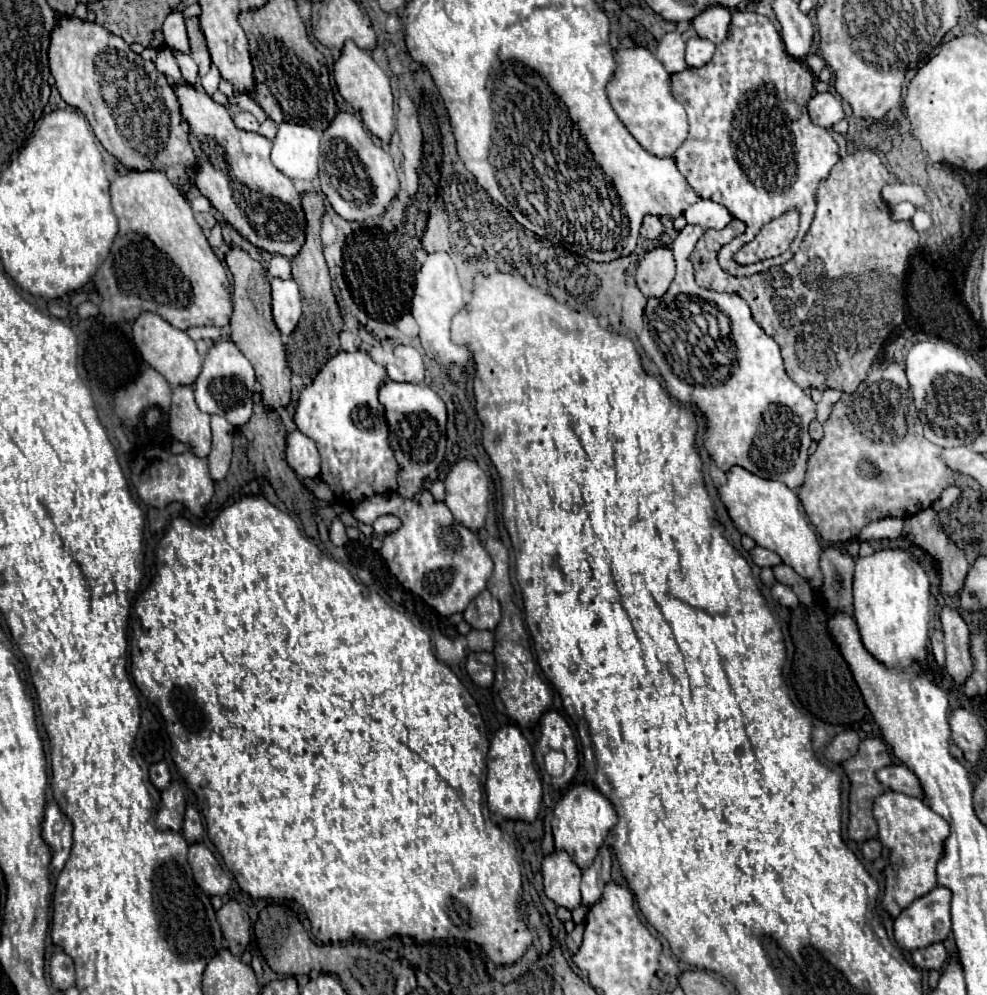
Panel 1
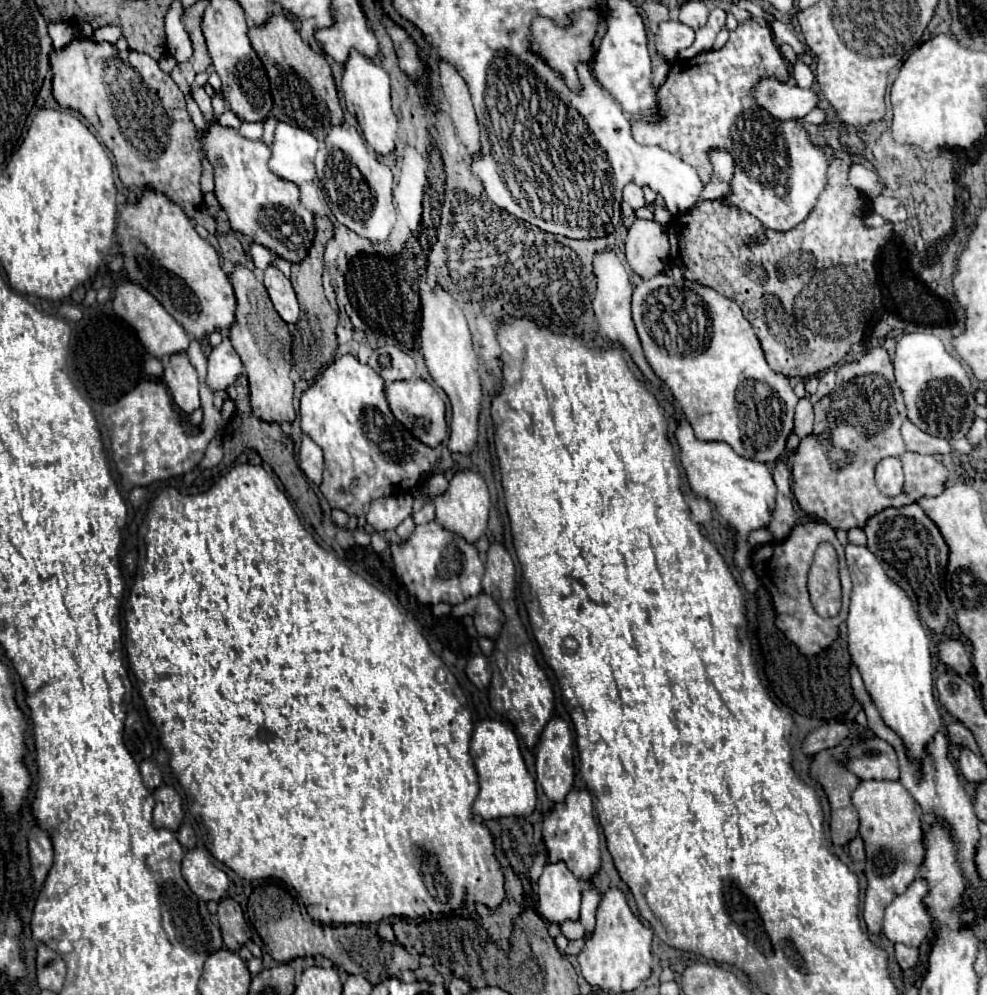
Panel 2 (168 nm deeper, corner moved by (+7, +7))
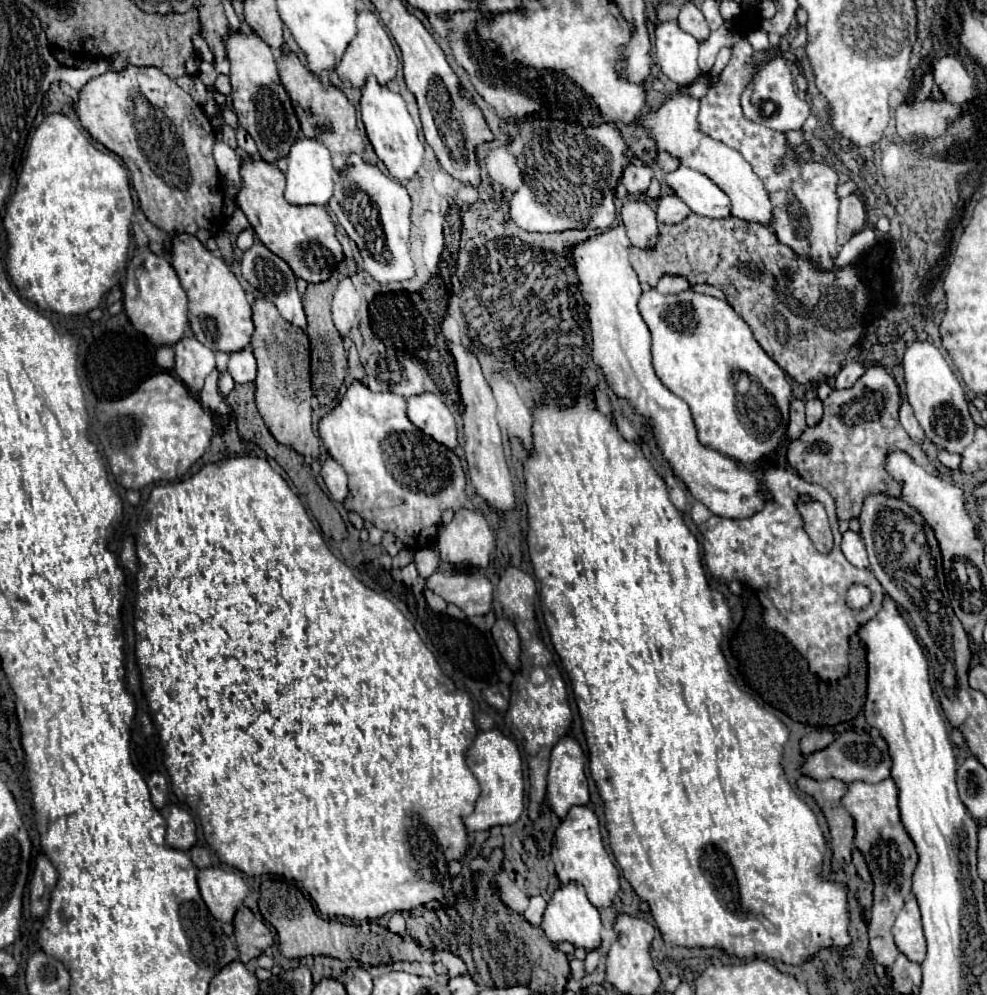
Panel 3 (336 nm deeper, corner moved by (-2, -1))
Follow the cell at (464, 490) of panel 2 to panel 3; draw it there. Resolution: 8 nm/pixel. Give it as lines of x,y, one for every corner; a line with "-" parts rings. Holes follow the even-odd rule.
471,509
455,511
455,519
439,529
441,559
457,567
487,569
495,549
495,537
487,519

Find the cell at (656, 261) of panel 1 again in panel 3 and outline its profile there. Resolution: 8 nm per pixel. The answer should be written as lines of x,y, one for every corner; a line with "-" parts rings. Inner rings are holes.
635,199
627,201
621,207
621,219
627,229
627,237
631,243
639,249
653,247
657,241
657,219
655,211
649,207
649,203

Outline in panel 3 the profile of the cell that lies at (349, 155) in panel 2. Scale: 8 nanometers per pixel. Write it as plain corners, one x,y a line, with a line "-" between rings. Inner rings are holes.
351,155
349,163
349,169
335,175
333,197
339,203
335,215
347,235
357,243
363,257
363,271
367,271
379,285
415,277
415,267
409,257
411,199
407,189
359,155

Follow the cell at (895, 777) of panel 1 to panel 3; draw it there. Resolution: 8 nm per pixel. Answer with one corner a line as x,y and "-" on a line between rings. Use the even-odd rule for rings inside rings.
845,731
839,735
831,745
825,749
819,749
811,753
809,757
803,759
799,765
799,771
811,779
839,779
845,783
851,781
865,781
865,783
879,783
887,777
891,777
891,759
887,751
887,743
883,737
869,737
869,733
855,733
855,731

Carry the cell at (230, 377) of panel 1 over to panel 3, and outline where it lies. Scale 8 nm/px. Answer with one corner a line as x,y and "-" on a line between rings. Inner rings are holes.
245,347
241,351
231,353
229,369
227,371
235,379
235,383
251,383
251,381
255,381
257,363
255,363
255,357
253,357
251,347

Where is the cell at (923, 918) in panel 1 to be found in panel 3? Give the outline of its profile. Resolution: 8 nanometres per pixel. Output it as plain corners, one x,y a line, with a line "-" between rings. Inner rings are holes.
915,897
907,899
897,921
893,925
893,937
899,951
913,963
921,963
925,959
925,937
921,927
921,913

